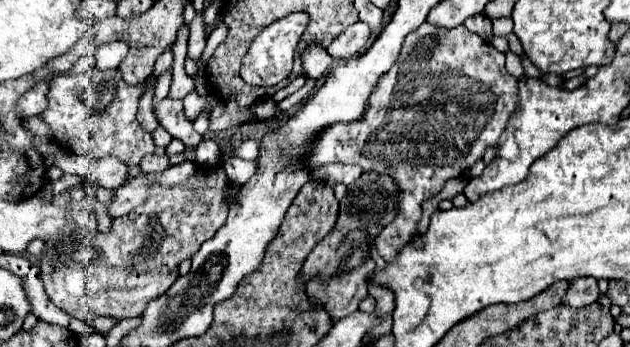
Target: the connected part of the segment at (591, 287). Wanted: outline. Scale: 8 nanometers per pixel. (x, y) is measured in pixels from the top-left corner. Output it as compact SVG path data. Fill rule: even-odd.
M575 278L569 282L569 290L563 296L565 306L583 308L585 304L593 304L599 298L599 288L595 278Z

